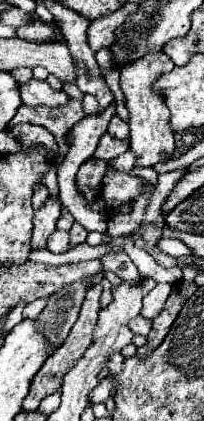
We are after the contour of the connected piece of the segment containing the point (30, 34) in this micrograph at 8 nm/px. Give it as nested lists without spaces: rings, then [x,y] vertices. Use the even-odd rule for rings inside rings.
[[[42,25],[42,27],[20,27],[20,29],[16,29],[16,37],[26,39],[26,41],[44,43],[48,39],[54,39],[54,31],[48,25]]]

